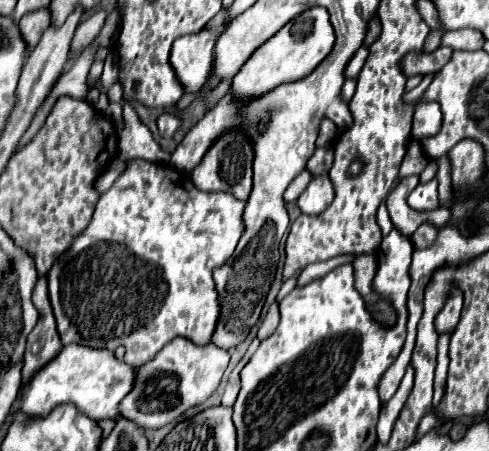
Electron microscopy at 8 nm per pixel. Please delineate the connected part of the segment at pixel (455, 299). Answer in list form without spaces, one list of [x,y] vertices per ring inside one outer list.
[[[452,288],[446,306],[440,310],[440,314],[436,318],[438,334],[452,334],[460,320],[460,312],[462,312],[462,294],[458,288]]]

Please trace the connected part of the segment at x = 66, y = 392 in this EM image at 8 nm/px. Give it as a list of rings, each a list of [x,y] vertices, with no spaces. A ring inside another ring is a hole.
[[[68,344],[24,388],[20,410],[28,416],[44,418],[60,404],[74,404],[82,414],[96,422],[104,418],[116,420],[120,416],[120,402],[132,388],[134,380],[136,370],[126,362],[120,362],[110,350]]]

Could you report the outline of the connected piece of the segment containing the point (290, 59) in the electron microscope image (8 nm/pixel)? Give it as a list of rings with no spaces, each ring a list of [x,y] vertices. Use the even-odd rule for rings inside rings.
[[[308,8],[304,14],[292,18],[286,26],[282,26],[270,40],[266,40],[242,66],[242,70],[234,76],[232,90],[238,98],[256,98],[264,92],[284,84],[306,78],[332,50],[334,46],[334,28],[330,24],[330,16],[326,8]]]

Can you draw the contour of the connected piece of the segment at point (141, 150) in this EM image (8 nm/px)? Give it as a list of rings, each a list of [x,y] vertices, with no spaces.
[[[124,102],[122,106],[122,116],[124,116],[124,130],[120,132],[120,140],[118,140],[118,148],[120,148],[120,156],[124,160],[130,158],[142,158],[148,162],[160,162],[160,164],[168,164],[170,162],[170,154],[164,152],[156,140],[152,138],[150,130],[140,122],[138,114],[134,112],[134,108]]]

